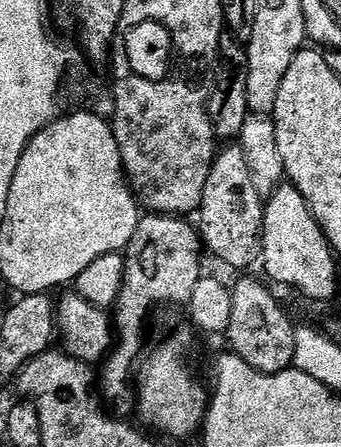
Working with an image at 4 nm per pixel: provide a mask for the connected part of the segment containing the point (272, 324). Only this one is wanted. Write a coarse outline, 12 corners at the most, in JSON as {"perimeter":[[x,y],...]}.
{"perimeter":[[258,280],[230,288],[229,351],[258,372],[287,371],[294,329]]}

